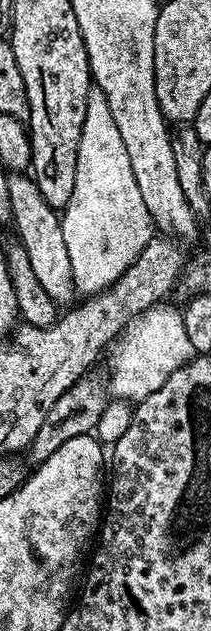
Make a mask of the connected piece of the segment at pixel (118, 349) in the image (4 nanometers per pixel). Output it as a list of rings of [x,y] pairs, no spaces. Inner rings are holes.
[[[166,305],[150,307],[125,326],[123,333],[116,338],[110,350],[112,371],[108,374],[108,382],[106,381],[113,399],[127,400],[132,404],[143,402],[146,396],[158,392],[158,388],[166,384],[168,377],[194,356],[190,339],[186,337],[183,313],[175,305]]]

